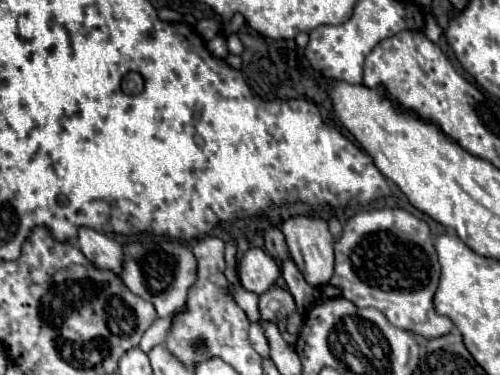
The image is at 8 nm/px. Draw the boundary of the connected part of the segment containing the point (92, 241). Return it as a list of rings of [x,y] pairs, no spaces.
[[[81,227],[75,243],[93,265],[119,273],[121,261],[123,261],[123,247],[121,243],[117,243],[117,239],[113,239],[103,231]]]

